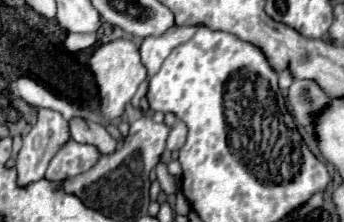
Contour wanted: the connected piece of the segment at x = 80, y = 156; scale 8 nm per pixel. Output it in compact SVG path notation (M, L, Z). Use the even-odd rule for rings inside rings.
M68 141L50 161L46 177L48 179L70 179L84 171L88 171L96 161L100 153L92 145L80 145L76 141Z

